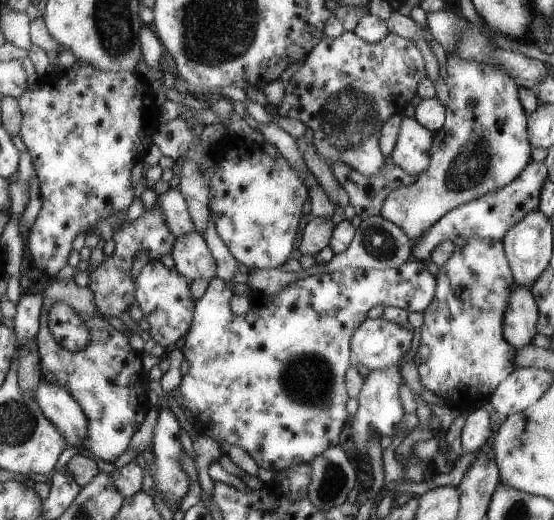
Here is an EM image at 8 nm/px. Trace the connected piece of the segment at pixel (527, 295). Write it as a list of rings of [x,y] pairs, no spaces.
[[[515,285],[510,290],[509,302],[504,312],[502,335],[514,348],[523,348],[537,333],[538,307],[534,295],[527,288]]]

